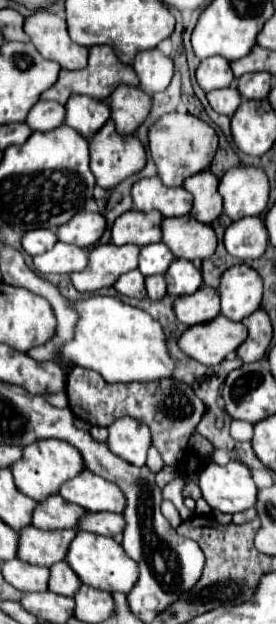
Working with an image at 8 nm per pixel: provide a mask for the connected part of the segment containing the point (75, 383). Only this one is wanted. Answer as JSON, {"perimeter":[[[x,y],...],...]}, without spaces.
{"perimeter":[[[76,366],[68,374],[66,394],[68,394],[70,410],[74,412],[74,416],[78,416],[80,420],[86,420],[92,426],[108,426],[110,422],[122,416],[132,416],[138,422],[144,422],[146,426],[150,426],[154,446],[160,450],[164,464],[174,466],[174,468],[184,458],[188,440],[204,414],[204,404],[194,394],[194,390],[174,378],[166,378],[158,382],[110,384],[102,380],[98,372]]]}

